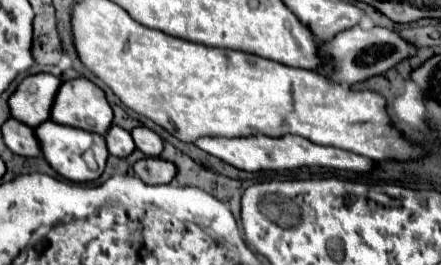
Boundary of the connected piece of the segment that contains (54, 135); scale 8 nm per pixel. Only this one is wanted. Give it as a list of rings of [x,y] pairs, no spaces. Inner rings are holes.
[[[51,119],[45,121],[43,125],[39,125],[39,127],[35,129],[35,133],[37,133],[37,139],[39,139],[39,143],[41,143],[43,157],[45,157],[45,159],[49,161],[49,165],[51,165],[59,175],[63,175],[65,179],[75,181],[75,183],[87,183],[87,181],[95,181],[95,179],[103,173],[105,161],[107,161],[107,157],[109,157],[107,147],[105,147],[105,137],[103,137],[103,135],[87,133],[87,131],[83,131],[83,129],[73,129],[73,127],[69,127],[69,125],[59,125],[59,123],[51,121]],[[87,149],[91,149],[93,155],[95,155],[95,161],[97,161],[97,165],[99,165],[97,171],[91,171],[91,169],[85,165],[85,161],[83,161],[83,153],[85,153]]]

